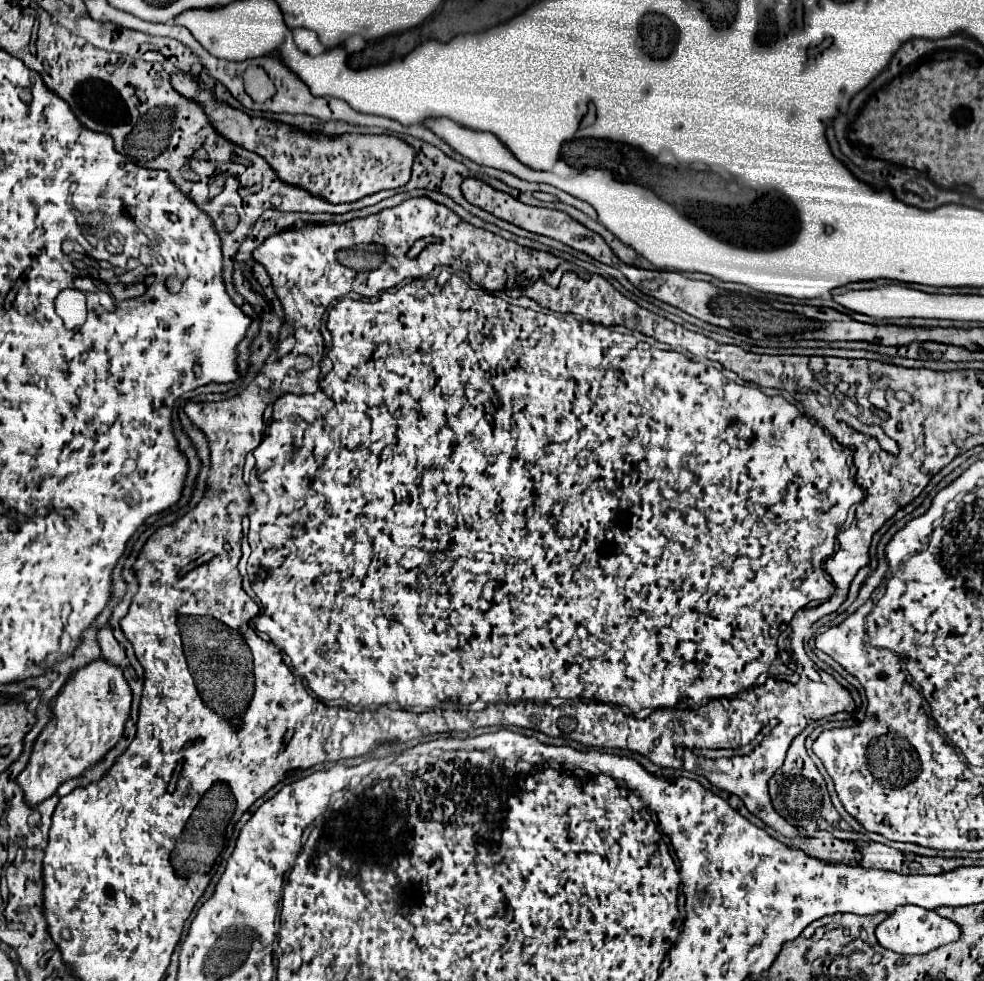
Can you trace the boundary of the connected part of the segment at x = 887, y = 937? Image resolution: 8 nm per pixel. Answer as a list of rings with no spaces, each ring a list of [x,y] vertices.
[[[905,905],[905,907],[898,907],[895,913],[891,913],[875,929],[875,935],[877,935],[877,941],[885,949],[891,949],[901,955],[923,955],[923,953],[929,953],[929,951],[941,947],[941,945],[957,941],[959,939],[959,925],[953,923],[951,919],[937,915],[935,911],[915,905]]]

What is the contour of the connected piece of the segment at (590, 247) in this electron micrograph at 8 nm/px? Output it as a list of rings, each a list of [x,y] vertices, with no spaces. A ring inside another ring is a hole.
[[[505,193],[505,197],[493,197],[493,201],[481,201],[481,207],[485,211],[493,213],[495,217],[505,219],[505,221],[517,225],[517,227],[523,227],[523,229],[533,231],[533,233],[539,233],[539,235],[547,235],[547,237],[557,239],[557,241],[561,241],[561,243],[565,243],[565,245],[569,245],[569,247],[573,247],[577,251],[583,251],[583,253],[591,255],[593,259],[597,259],[601,263],[607,263],[607,265],[613,265],[613,267],[617,267],[621,263],[619,257],[611,251],[611,247],[605,243],[605,239],[599,233],[587,229],[585,225],[581,225],[579,221],[575,221],[573,217],[569,217],[565,211],[531,207],[531,205],[525,205],[525,203],[517,201],[517,199],[513,199],[509,193]]]

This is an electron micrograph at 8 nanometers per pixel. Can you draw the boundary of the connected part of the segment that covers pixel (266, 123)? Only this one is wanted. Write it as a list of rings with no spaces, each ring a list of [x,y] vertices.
[[[175,73],[171,75],[171,81],[173,81],[173,87],[181,95],[201,101],[205,105],[205,113],[209,115],[211,123],[221,135],[265,157],[265,161],[269,161],[269,165],[277,171],[277,175],[283,181],[291,185],[299,185],[307,189],[309,193],[319,195],[331,203],[357,201],[365,195],[371,195],[383,189],[397,189],[405,185],[411,177],[413,147],[409,147],[405,141],[397,137],[341,135],[341,137],[331,139],[325,135],[309,135],[309,133],[301,133],[301,129],[295,129],[279,121],[249,117],[243,111],[217,101],[191,75]]]

